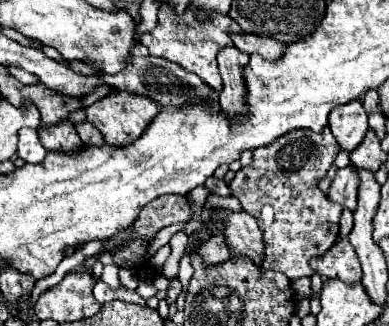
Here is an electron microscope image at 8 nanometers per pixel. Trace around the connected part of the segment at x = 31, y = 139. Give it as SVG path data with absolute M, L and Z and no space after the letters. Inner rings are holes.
M22 129L18 141L18 157L26 163L42 163L46 157L46 149L38 139L38 129Z

